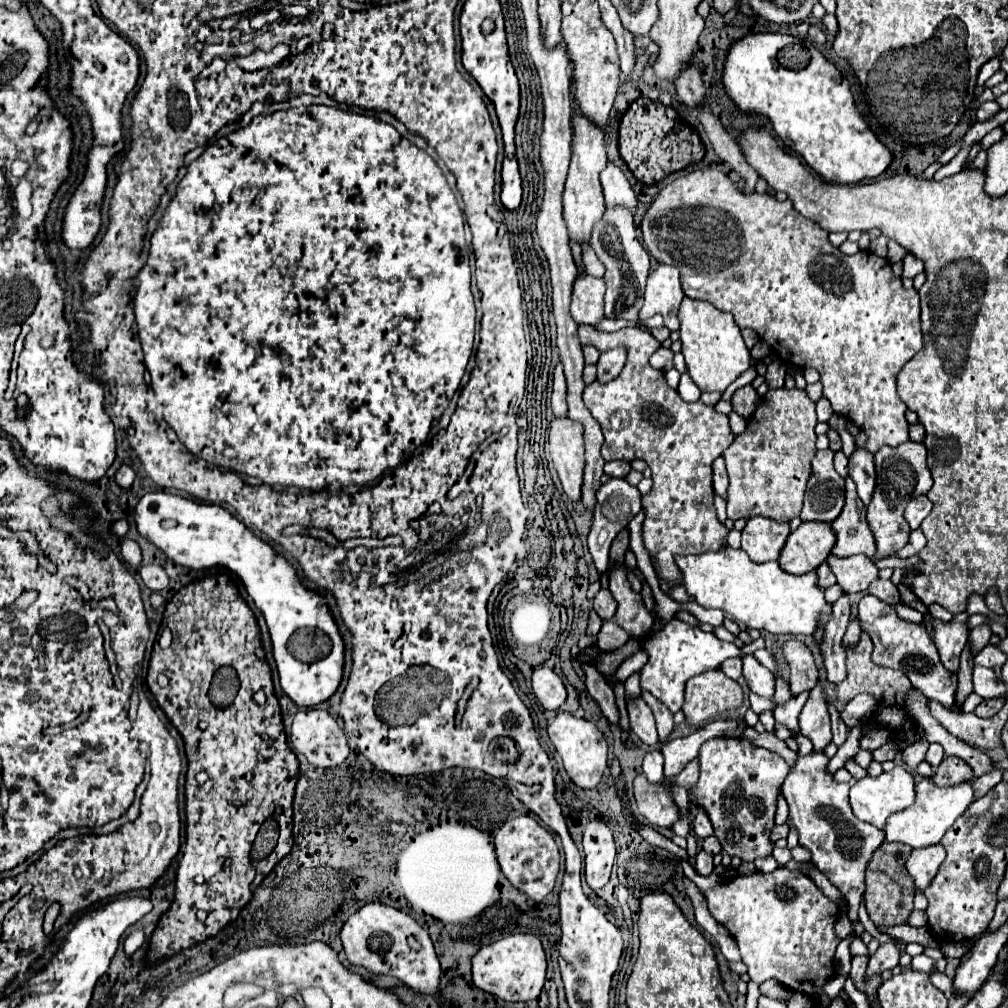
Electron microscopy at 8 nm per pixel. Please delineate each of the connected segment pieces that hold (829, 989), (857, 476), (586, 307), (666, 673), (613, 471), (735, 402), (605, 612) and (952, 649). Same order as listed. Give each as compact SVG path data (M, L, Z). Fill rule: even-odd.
M838 975L833 979L828 980L823 987L824 993L830 998L839 996L844 987L844 982L848 975ZM835 980L835 981L834 981Z
M856 448L848 460L848 474L856 482L856 490L858 490L860 500L868 506L872 500L872 494L876 490L874 456L870 452L864 452L862 448Z
M576 278L572 292L572 318L578 324L598 324L604 320L604 278Z
M678 618L670 620L658 634L648 634L644 638L644 648L648 652L648 662L640 672L640 686L652 692L674 714L684 704L684 684L688 678L706 670L716 670L728 658L744 658L744 652L734 642L724 642L716 638L714 632L704 632Z
M612 460L612 462L606 462L604 472L612 478L626 478L626 474L630 472L630 464L624 460Z
M748 384L748 386L738 388L738 390L734 392L734 396L732 396L732 410L734 410L736 414L740 414L742 418L750 418L750 416L754 414L754 410L756 410L758 402L760 402L760 396L758 396L756 390Z
M600 590L594 598L594 610L602 620L610 620L616 612L616 600L612 598L610 590Z
M930 612L924 614L924 620L932 622L934 630L934 644L940 652L940 658L944 666L950 672L958 670L958 658L960 652L968 640L968 626L966 624L954 624L954 622L940 622L930 616Z

